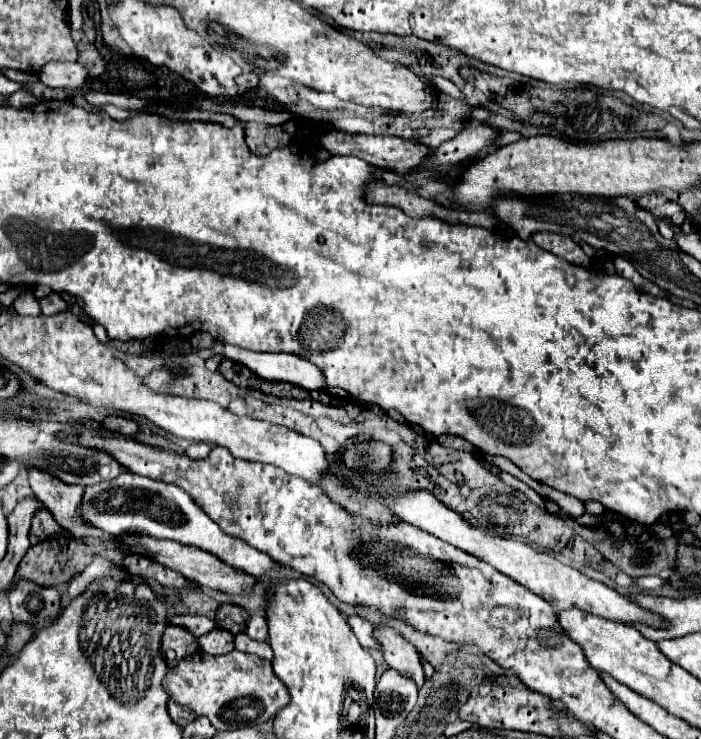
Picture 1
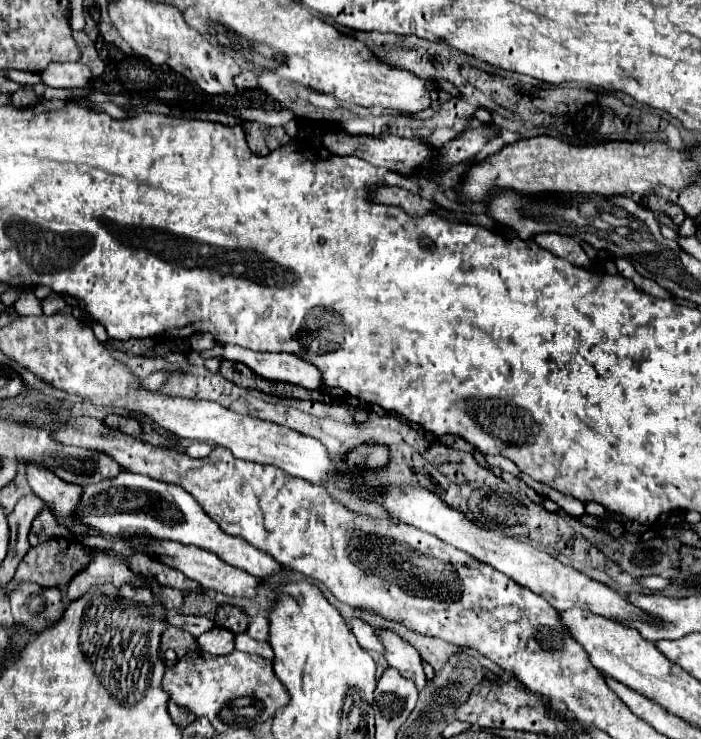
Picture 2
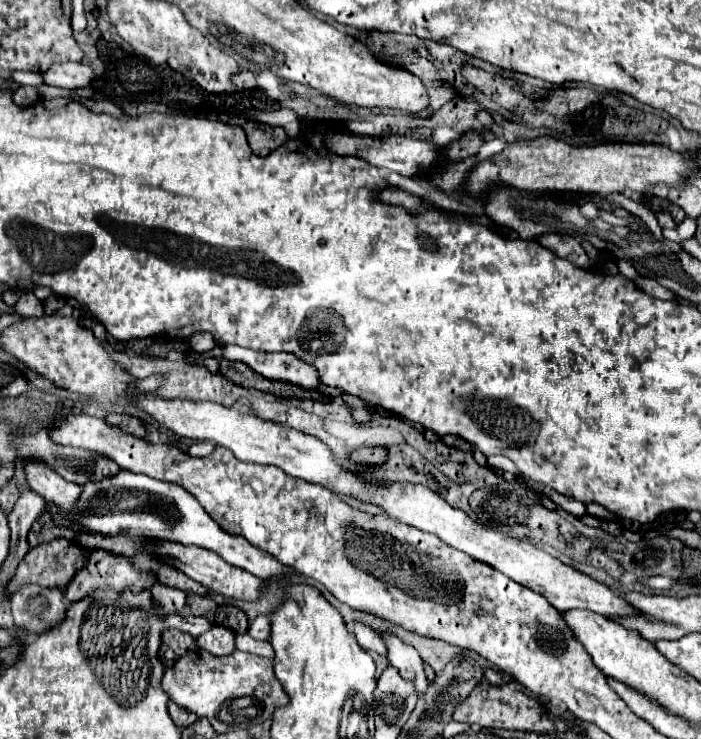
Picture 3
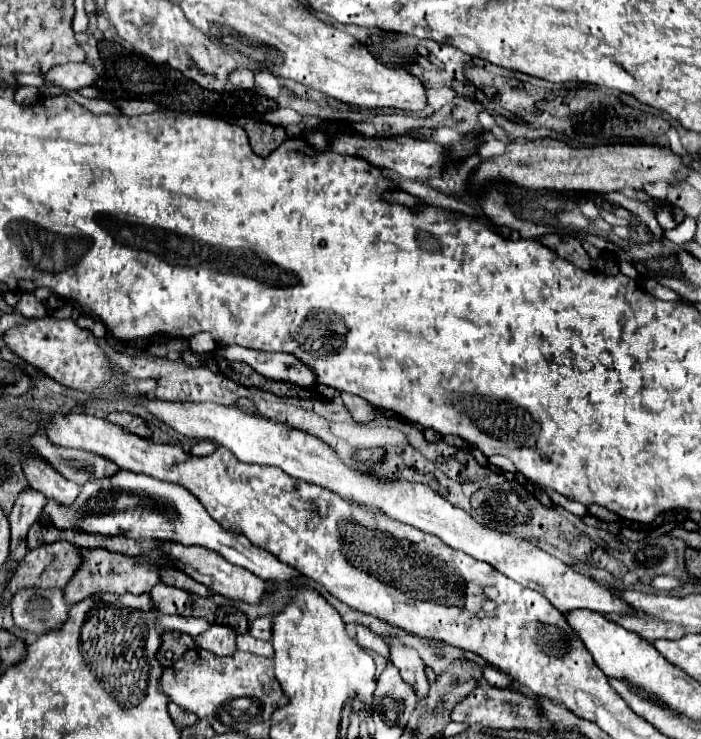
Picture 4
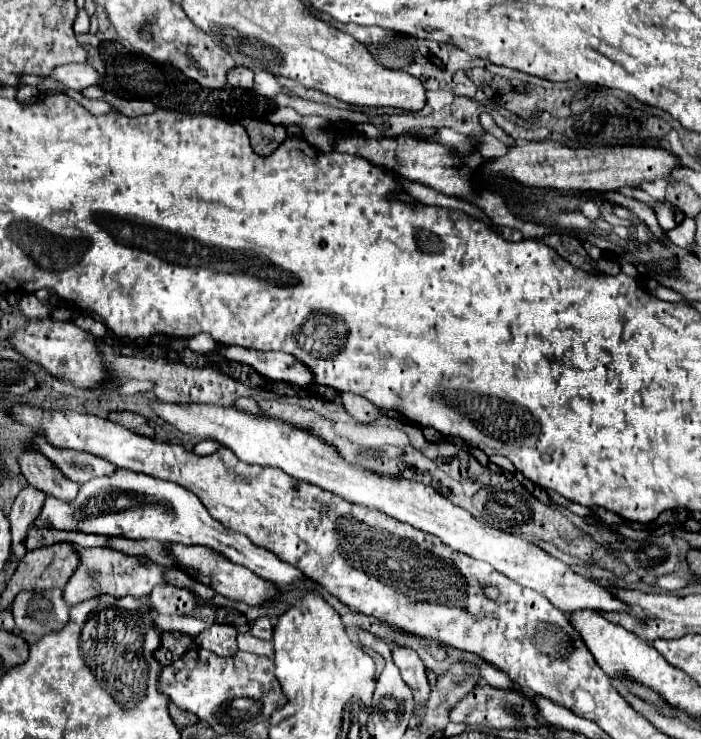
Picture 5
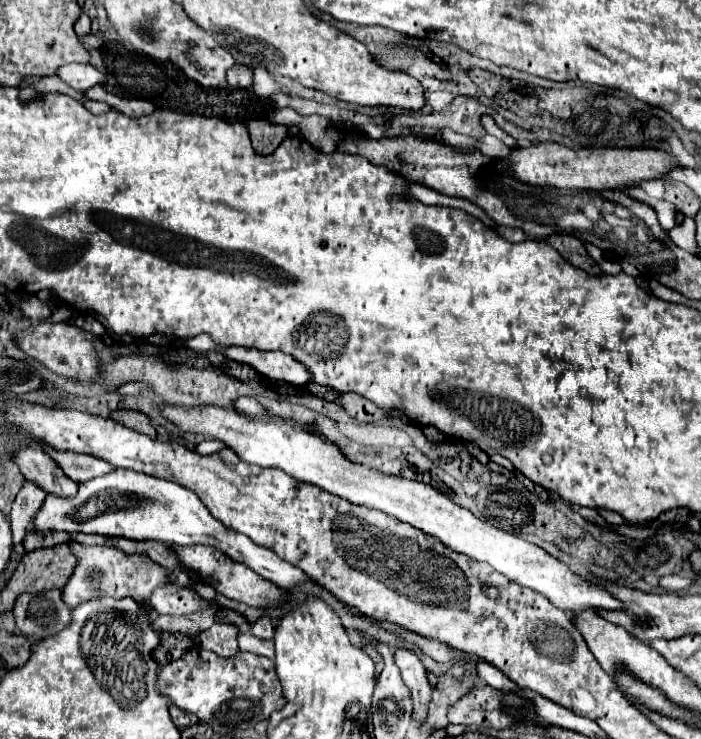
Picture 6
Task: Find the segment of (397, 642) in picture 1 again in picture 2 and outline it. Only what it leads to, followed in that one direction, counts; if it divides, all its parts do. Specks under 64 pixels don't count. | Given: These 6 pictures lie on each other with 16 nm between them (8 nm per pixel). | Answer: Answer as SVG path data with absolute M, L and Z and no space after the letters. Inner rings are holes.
M378 630L376 632L380 636L380 640L386 646L386 660L390 666L394 666L404 678L412 680L418 688L418 692L422 692L426 688L426 676L422 670L422 658L416 652L414 646L410 646L408 642L404 642L398 634L394 634L392 630Z

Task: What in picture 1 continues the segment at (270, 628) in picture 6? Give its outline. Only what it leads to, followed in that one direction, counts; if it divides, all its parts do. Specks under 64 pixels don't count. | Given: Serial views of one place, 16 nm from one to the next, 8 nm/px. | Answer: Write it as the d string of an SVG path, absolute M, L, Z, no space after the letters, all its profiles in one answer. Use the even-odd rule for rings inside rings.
M256 614L248 626L246 626L246 634L254 640L266 640L268 638L268 622L266 622L266 616L262 614Z

